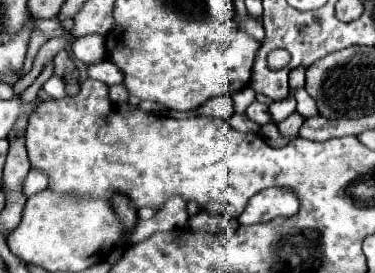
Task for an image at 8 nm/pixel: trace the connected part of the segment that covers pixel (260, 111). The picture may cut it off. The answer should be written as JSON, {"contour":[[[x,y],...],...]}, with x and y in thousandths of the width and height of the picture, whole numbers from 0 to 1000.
{"contour":[[[675,374],[675,381],[664,381],[664,396],[659,396],[659,425],[664,425],[675,447],[685,447],[691,462],[723,447],[715,388],[696,381],[696,374]]]}

